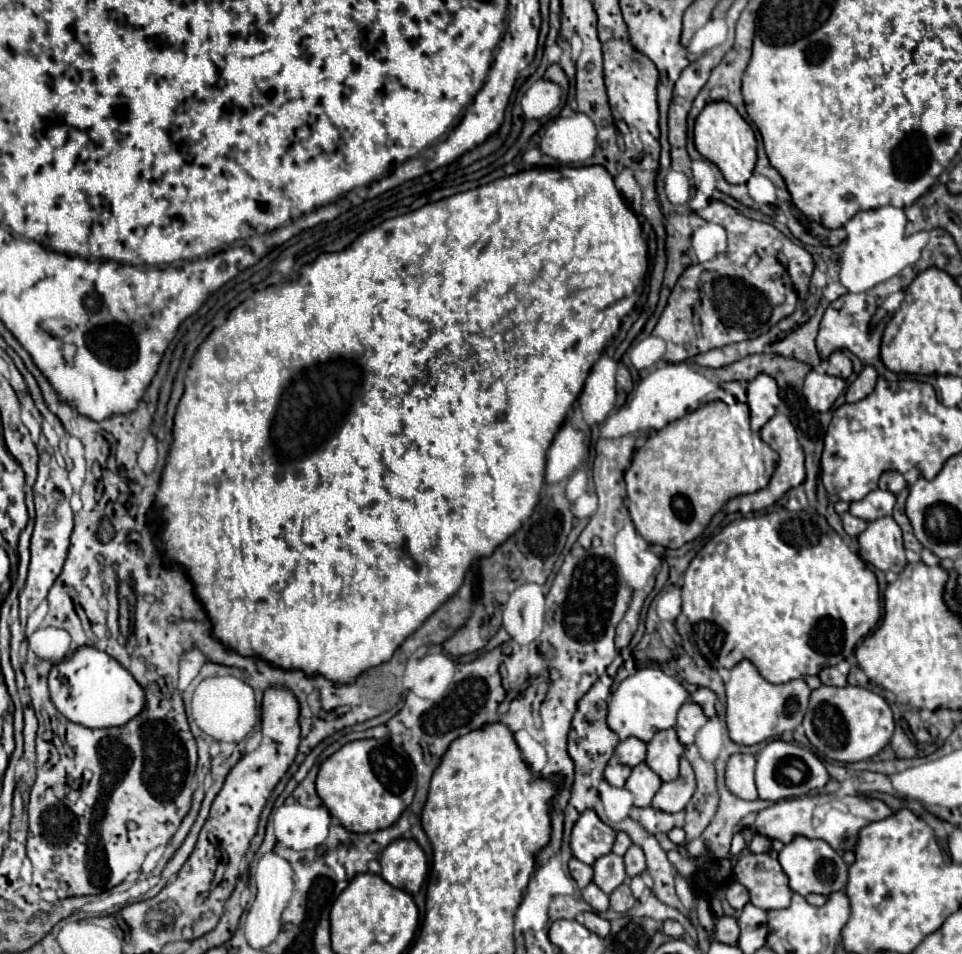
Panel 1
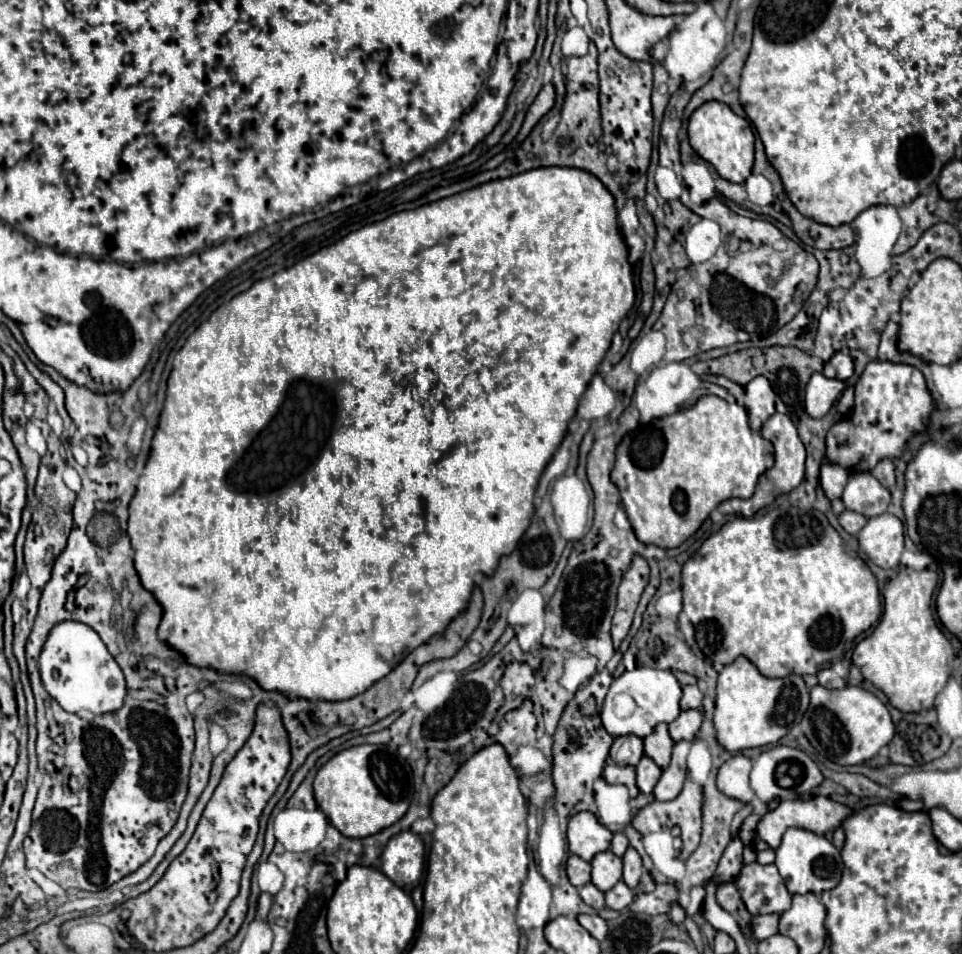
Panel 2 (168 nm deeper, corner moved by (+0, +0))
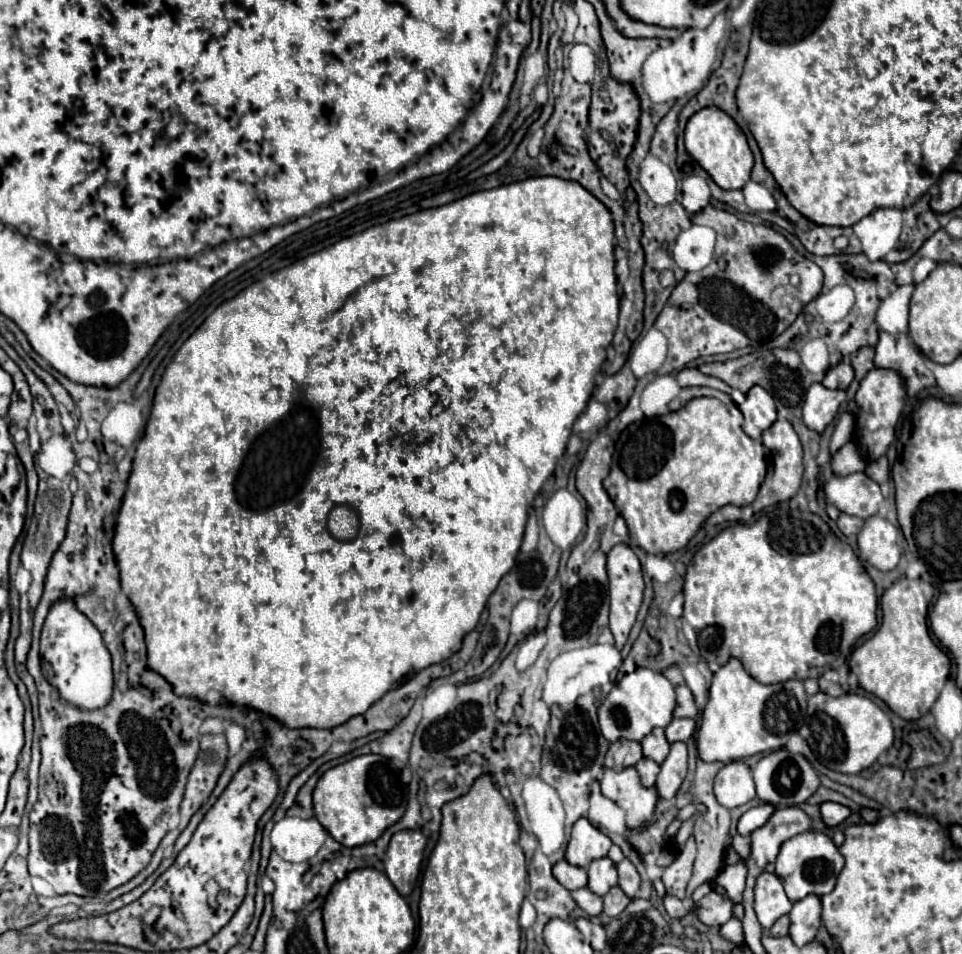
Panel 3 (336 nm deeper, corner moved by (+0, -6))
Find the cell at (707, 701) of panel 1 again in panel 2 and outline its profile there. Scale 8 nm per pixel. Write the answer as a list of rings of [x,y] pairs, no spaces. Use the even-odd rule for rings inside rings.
[[[688,685],[684,687],[684,695],[682,695],[682,701],[680,701],[680,707],[682,709],[700,709],[702,707],[702,691],[696,687],[696,685]]]

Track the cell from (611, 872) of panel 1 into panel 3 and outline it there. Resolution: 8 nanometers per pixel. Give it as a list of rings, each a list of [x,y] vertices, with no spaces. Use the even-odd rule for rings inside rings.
[[[594,859],[588,865],[588,889],[594,891],[596,895],[606,895],[606,891],[614,885],[618,885],[618,873],[616,873],[616,865],[608,859]]]

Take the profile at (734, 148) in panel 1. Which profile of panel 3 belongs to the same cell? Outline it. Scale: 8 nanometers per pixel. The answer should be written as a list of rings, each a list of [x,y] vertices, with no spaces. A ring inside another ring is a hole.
[[[704,107],[694,113],[684,131],[686,151],[692,159],[700,163],[700,167],[714,179],[720,189],[742,189],[746,181],[750,181],[750,171],[754,165],[752,151],[740,127],[718,107]]]

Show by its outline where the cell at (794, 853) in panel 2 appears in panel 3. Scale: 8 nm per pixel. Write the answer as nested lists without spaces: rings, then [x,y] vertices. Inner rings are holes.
[[[806,831],[796,837],[790,837],[782,843],[778,859],[776,859],[776,875],[784,883],[784,891],[792,903],[804,899],[806,895],[826,895],[834,889],[836,877],[844,867],[844,857],[830,837],[818,831]]]

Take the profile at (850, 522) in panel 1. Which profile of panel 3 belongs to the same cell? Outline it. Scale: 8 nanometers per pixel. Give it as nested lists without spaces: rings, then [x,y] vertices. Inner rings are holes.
[[[840,513],[840,517],[838,517],[838,529],[846,535],[846,537],[852,537],[852,535],[856,535],[860,529],[862,529],[862,525],[864,525],[864,521],[860,519],[860,517],[854,517],[854,515],[846,515],[846,513]]]

